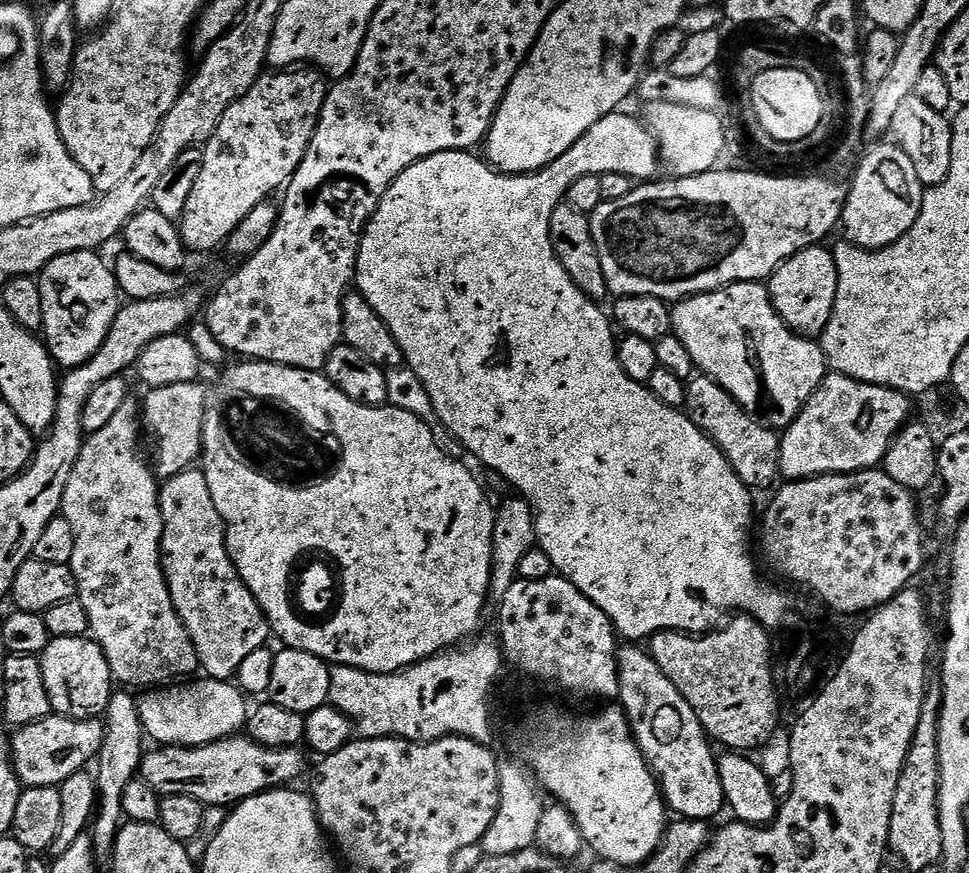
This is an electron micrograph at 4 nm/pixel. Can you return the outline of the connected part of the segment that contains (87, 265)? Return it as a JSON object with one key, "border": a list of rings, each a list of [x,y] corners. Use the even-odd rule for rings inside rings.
{"border":[[[96,252],[62,254],[39,273],[38,283],[44,315],[42,339],[53,361],[64,370],[86,363],[110,334],[110,326],[122,307],[115,271]]]}

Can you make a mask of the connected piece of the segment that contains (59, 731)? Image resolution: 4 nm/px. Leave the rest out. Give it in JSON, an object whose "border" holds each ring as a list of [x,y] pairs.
{"border":[[[55,714],[42,722],[15,729],[10,736],[10,755],[21,785],[55,788],[75,772],[85,771],[99,754],[103,737],[104,725],[99,719],[71,720],[69,716]]]}

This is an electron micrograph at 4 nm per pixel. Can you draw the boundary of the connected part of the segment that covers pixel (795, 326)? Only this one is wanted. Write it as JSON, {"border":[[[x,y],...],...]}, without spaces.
{"border":[[[824,246],[803,248],[768,277],[766,287],[777,314],[792,331],[809,338],[824,335],[834,314],[834,298],[838,294],[838,266],[829,249]]]}

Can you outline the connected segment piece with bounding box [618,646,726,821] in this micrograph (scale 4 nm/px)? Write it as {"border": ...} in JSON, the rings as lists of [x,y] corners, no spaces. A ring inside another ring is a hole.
{"border":[[[640,646],[624,647],[618,652],[618,704],[628,716],[636,745],[642,750],[644,761],[660,786],[664,803],[673,813],[677,812],[677,817],[711,821],[712,816],[725,811],[726,805],[716,765],[718,756],[712,753],[710,737],[698,722],[698,714],[694,714],[690,702],[686,702],[686,698],[678,694],[678,686],[658,670],[658,662],[652,660],[652,655]]]}

